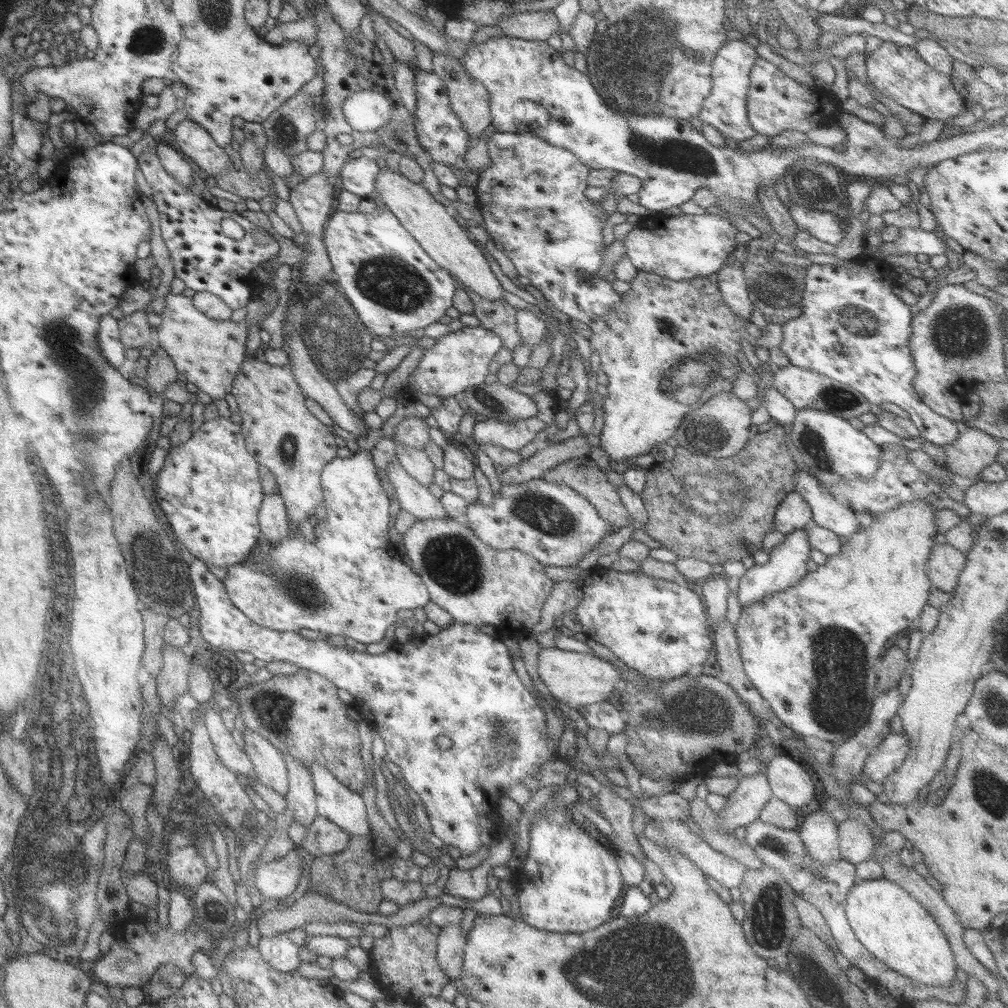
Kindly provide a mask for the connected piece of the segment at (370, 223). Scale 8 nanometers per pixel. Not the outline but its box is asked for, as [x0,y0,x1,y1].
[322,203,455,338]

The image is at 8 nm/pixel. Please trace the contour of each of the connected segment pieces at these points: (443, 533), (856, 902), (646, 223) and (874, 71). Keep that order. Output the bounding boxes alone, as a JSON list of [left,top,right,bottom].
[[402,517,553,633],[843,878,955,988],[624,212,736,281],[865,41,966,122]]

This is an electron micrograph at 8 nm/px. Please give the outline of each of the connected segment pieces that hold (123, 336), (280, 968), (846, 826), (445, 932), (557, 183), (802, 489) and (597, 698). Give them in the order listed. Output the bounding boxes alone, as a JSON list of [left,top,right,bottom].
[[117,310,151,349],[256,932,300,973],[837,820,873,865],[436,923,465,984],[473,131,619,325],[792,469,861,539],[536,644,621,710]]

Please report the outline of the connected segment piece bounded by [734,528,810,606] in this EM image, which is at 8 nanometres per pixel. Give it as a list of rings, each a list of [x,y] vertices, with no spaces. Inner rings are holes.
[[[798,528],[789,534],[785,534],[785,539],[771,549],[766,564],[754,564],[754,566],[745,571],[740,579],[735,581],[736,587],[734,589],[739,606],[748,606],[752,602],[763,600],[766,596],[791,588],[808,573],[805,563],[807,563],[809,551],[810,548],[807,544],[804,528]]]

